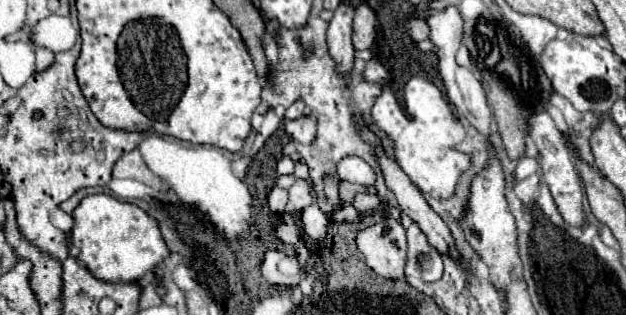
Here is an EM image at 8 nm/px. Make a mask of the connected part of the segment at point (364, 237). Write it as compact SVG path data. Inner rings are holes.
M386 218L382 224L368 226L356 234L358 250L364 254L366 264L380 276L390 280L404 278L404 264L408 256L406 230L394 218Z

